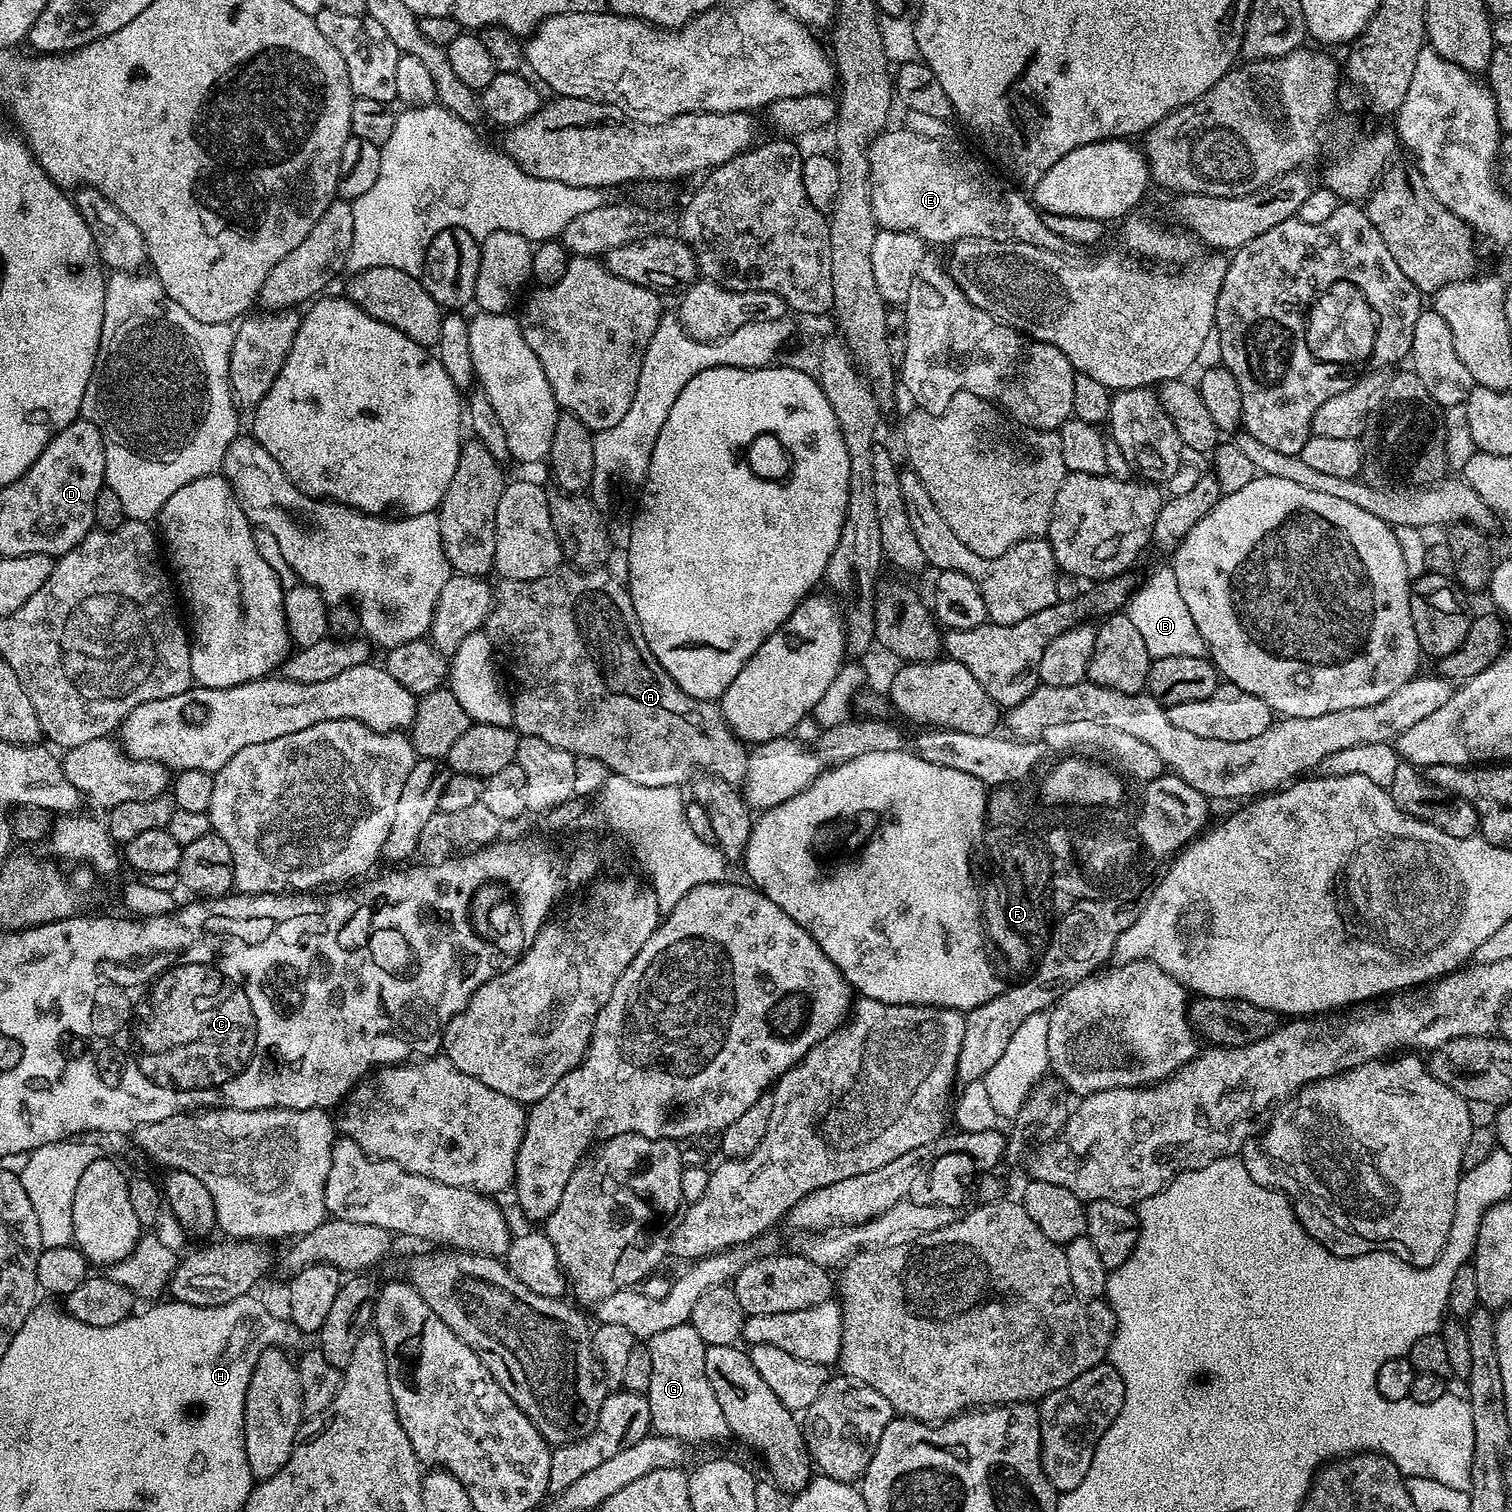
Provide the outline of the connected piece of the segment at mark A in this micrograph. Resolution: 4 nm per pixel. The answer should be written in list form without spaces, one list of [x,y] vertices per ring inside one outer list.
[[[561,566],[542,578],[500,580],[498,591],[494,596],[492,612],[488,616],[486,633],[492,640],[495,651],[501,657],[504,655],[508,659],[508,668],[512,671],[513,678],[516,679],[516,692],[514,690],[514,695],[511,697],[512,723],[520,736],[542,738],[542,742],[550,742],[550,746],[558,746],[562,750],[572,753],[575,757],[596,758],[599,762],[605,764],[609,773],[621,775],[622,778],[628,778],[641,786],[684,786],[697,773],[717,776],[737,786],[743,785],[747,781],[749,749],[744,741],[739,740],[732,733],[732,727],[724,721],[724,716],[720,713],[719,703],[715,700],[699,700],[690,694],[686,694],[674,682],[674,678],[670,678],[670,674],[666,674],[666,670],[662,670],[658,658],[654,658],[654,654],[642,634],[642,626],[638,622],[638,614],[634,614],[634,602],[630,598],[627,587],[617,579],[612,578],[607,571],[581,570],[571,566]]]

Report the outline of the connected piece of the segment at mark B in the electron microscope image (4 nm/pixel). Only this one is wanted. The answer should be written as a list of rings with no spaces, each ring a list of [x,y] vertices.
[[[1170,566],[1156,568],[1128,597],[1126,615],[1138,634],[1142,634],[1142,642],[1146,642],[1146,650],[1153,658],[1174,658],[1175,656],[1202,656],[1206,649],[1202,634],[1194,626],[1194,618],[1190,618],[1190,610],[1186,610],[1186,602],[1182,602],[1182,594],[1178,590],[1178,580],[1174,578],[1174,570]]]

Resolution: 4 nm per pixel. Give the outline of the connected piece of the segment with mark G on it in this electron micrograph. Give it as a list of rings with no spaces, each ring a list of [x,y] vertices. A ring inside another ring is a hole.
[[[691,1322],[670,1326],[658,1334],[647,1337],[650,1350],[650,1386],[647,1390],[651,1431],[657,1436],[672,1436],[685,1446],[712,1444],[729,1435],[726,1415],[718,1406],[717,1395],[706,1374],[706,1354],[709,1345],[694,1330]]]

